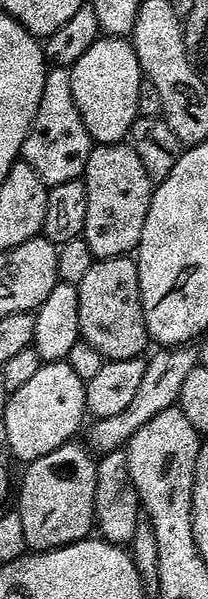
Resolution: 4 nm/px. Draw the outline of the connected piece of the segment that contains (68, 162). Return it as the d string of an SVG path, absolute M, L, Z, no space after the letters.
M51 67L46 75L45 88L42 89L34 123L23 142L22 160L31 164L43 183L50 188L80 178L88 163L92 146L92 137L81 119L72 95L68 68Z

